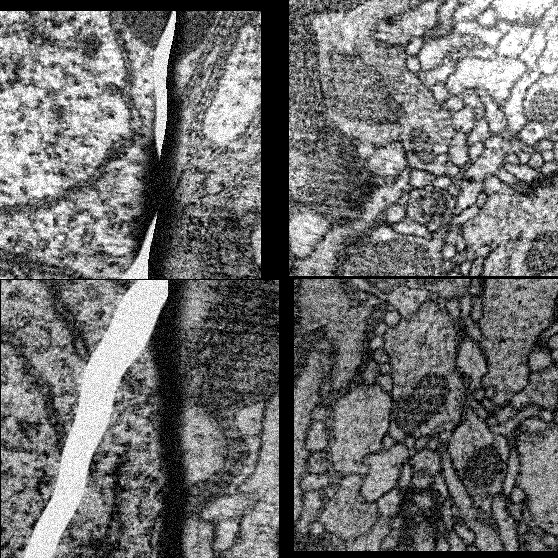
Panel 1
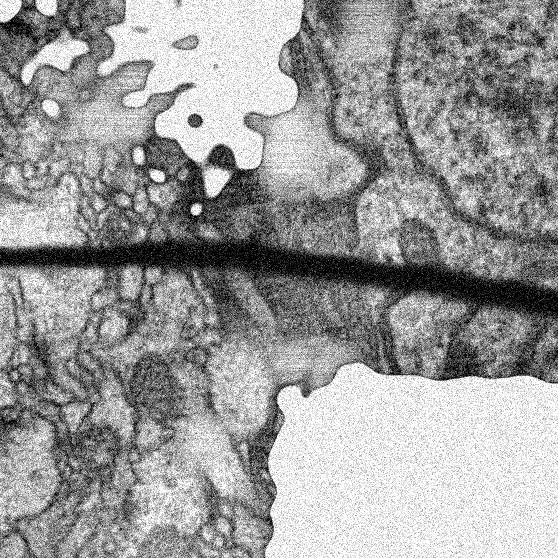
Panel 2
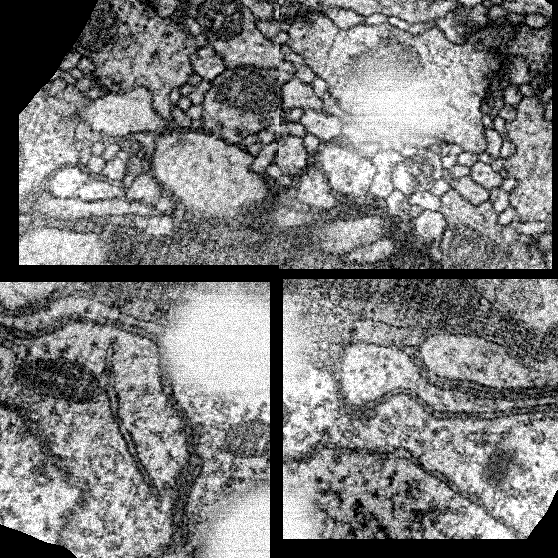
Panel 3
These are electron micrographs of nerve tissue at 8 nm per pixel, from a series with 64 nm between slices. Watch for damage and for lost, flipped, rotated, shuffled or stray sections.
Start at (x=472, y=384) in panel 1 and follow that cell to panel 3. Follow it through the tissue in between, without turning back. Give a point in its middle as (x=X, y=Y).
(x=295, y=92)

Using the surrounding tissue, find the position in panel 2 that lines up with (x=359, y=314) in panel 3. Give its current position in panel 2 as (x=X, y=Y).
(x=287, y=211)

